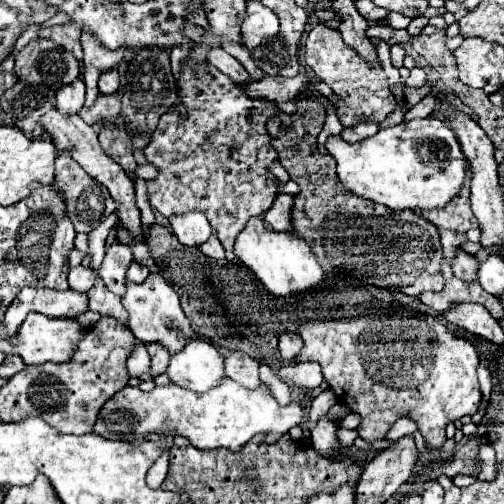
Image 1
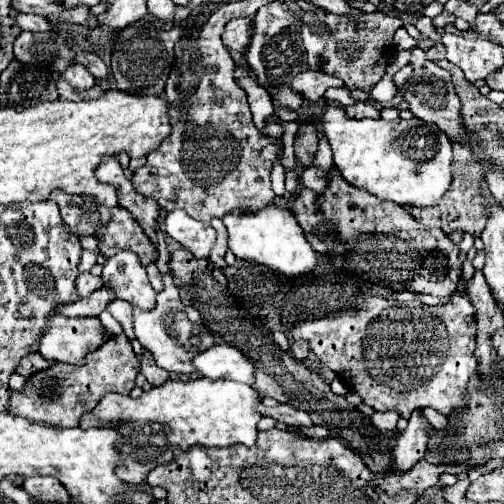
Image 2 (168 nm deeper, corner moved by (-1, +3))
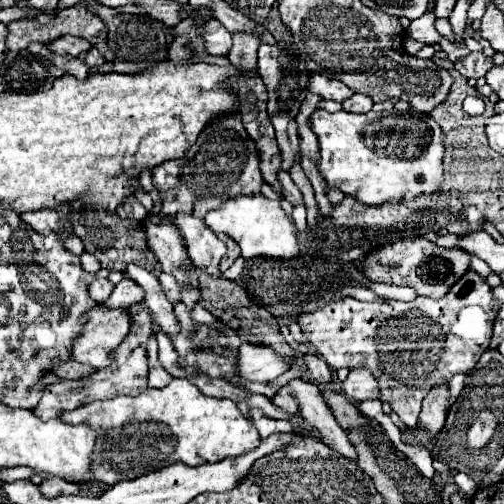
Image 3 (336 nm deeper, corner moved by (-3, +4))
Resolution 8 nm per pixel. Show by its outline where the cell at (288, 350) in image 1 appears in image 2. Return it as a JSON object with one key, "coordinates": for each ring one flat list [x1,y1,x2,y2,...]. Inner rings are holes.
{"coordinates":[[296,340,296,342,292,342,292,346,290,346,290,352,292,352,292,356,294,356,296,360,304,360,304,358,308,358,308,354,310,354,310,348,308,348,306,340]]}

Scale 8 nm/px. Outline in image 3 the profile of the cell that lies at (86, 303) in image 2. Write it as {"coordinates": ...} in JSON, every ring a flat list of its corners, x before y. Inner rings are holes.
{"coordinates":[[124,277,116,285,114,293,108,297,108,301,104,305,110,307,110,309,118,309,118,307,124,307,126,309,126,307,130,307,134,303,140,303,142,299,144,299,144,291,140,291,138,283,132,283,132,279]]}

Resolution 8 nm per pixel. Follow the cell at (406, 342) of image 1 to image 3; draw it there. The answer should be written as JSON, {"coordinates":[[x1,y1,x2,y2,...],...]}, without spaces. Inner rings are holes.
{"coordinates":[[474,271,466,273,450,291,446,297,442,299,432,299,432,297,416,297,416,301,410,301,410,303,402,303,402,301,370,301,370,303,364,303,364,301,356,301,352,297,344,297,344,299,338,299,338,301,332,301,332,303,326,303,324,307,320,307,318,311,314,313,305,313,297,318,297,322,304,331,306,339,314,345,316,353,320,357,326,359,326,363,332,367,332,369,338,369,338,367,348,367,348,369,354,369,354,367,368,367,372,369,378,385,380,385,380,393,382,393,382,401,388,401,392,411,398,413,398,417,402,419,402,423,410,429,414,429,418,425,418,415,420,415,420,407,422,407,422,399,428,395,428,391,432,389,432,383,438,383,438,381,448,381,452,379,456,373,468,373,472,371,472,367,478,363,480,355,488,349,490,345,490,337,492,337,492,325,494,325,494,319,496,319,496,313,500,309,500,303,494,299,492,295,492,289,490,285,486,283,486,279]]}

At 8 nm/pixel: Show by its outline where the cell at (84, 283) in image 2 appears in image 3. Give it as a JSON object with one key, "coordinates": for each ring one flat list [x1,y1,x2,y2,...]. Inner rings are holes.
{"coordinates":[[96,279,88,291,90,291,90,297,96,301,96,303,104,303,104,299,108,299,108,295,112,293,112,283,108,279]]}

